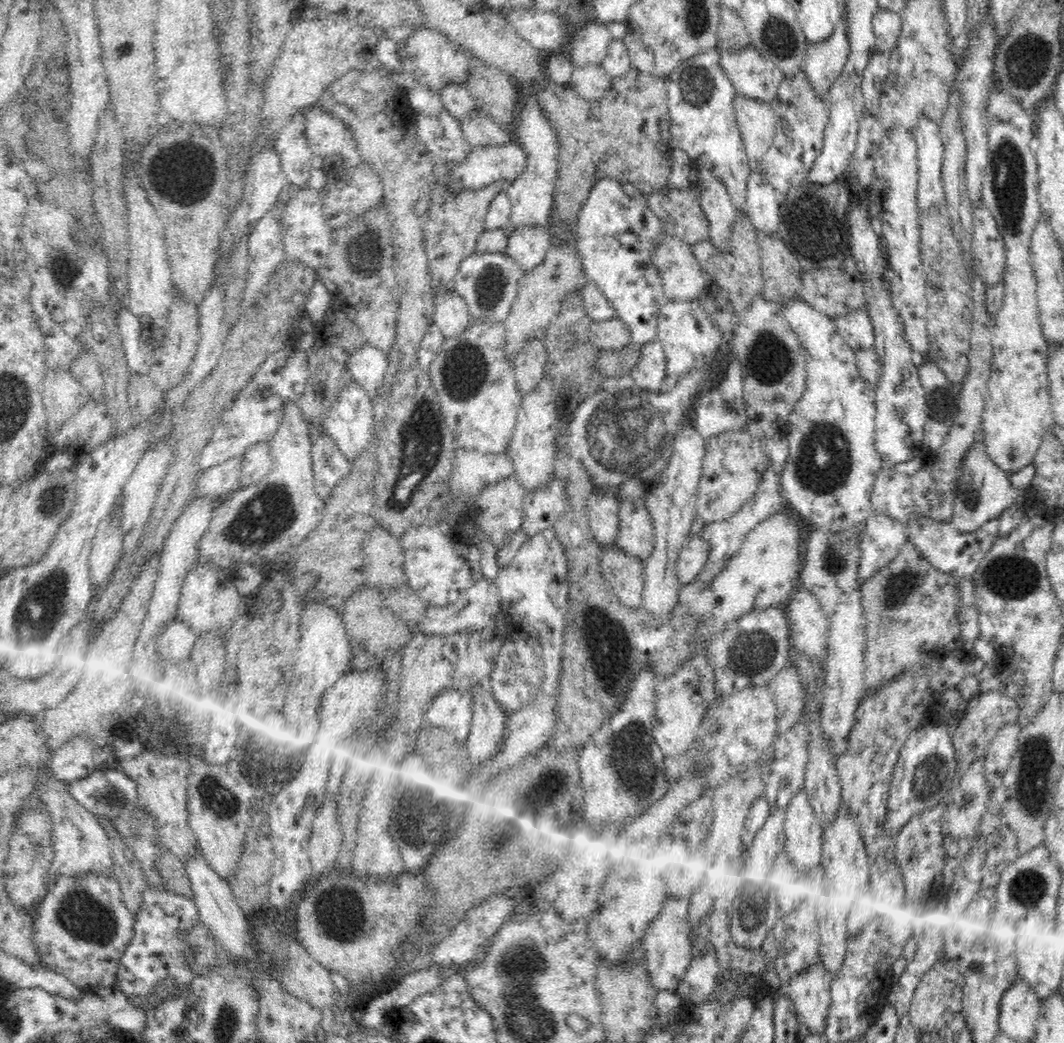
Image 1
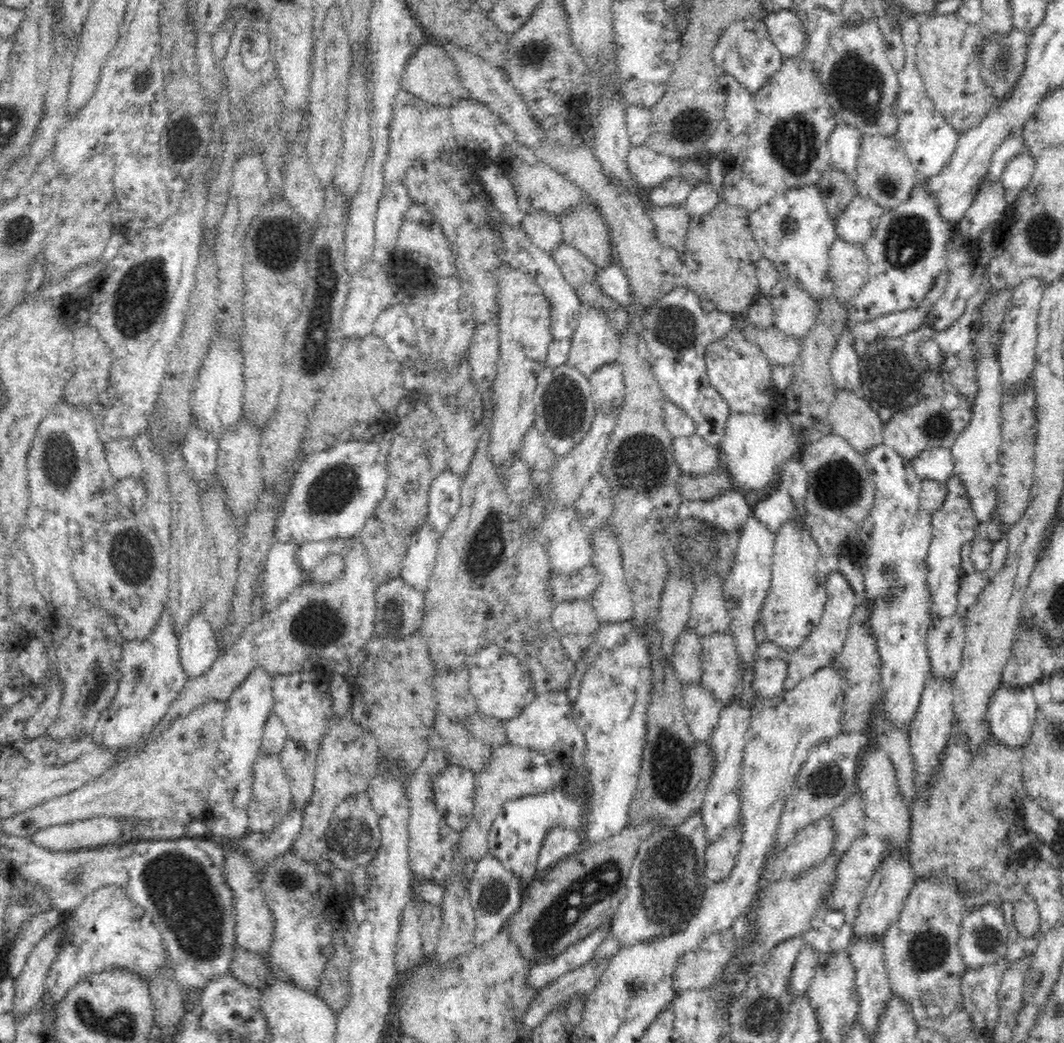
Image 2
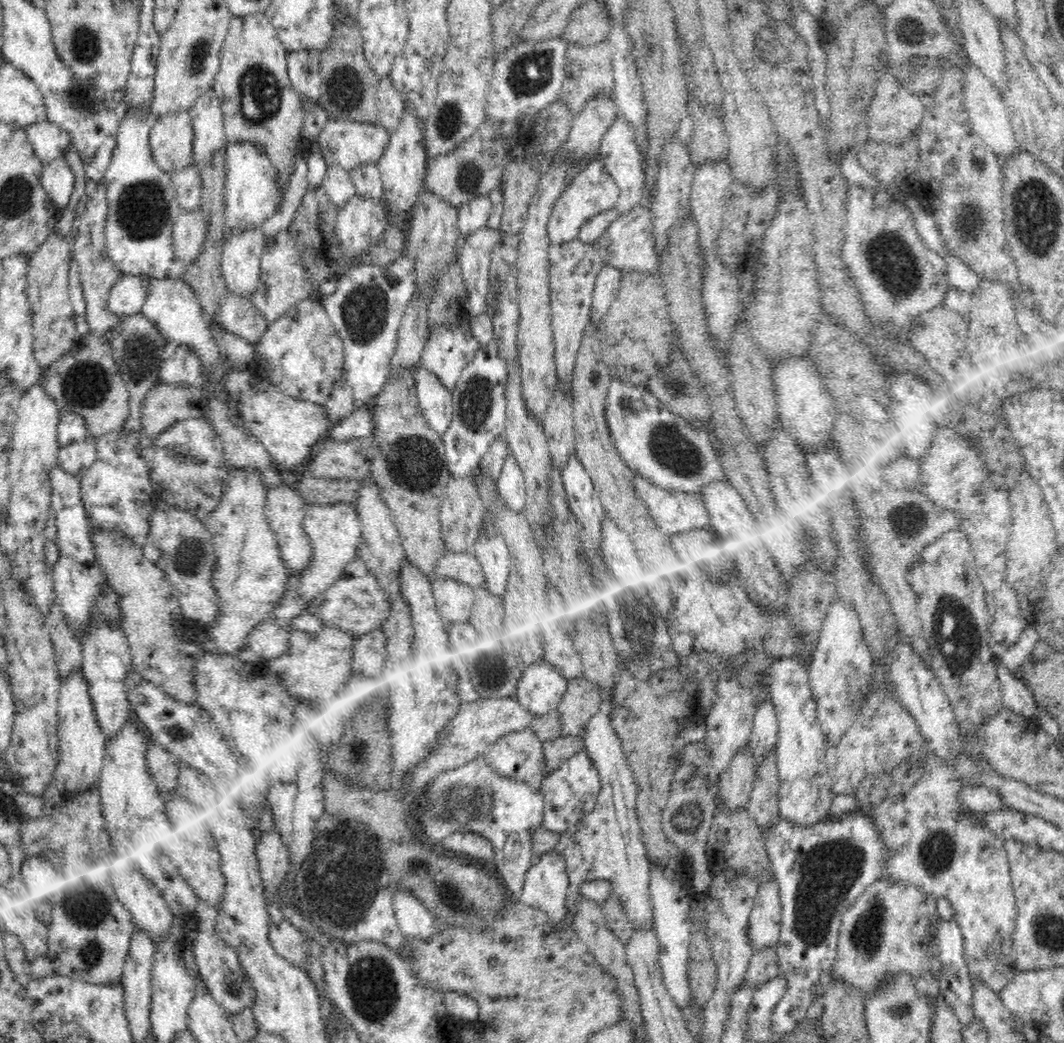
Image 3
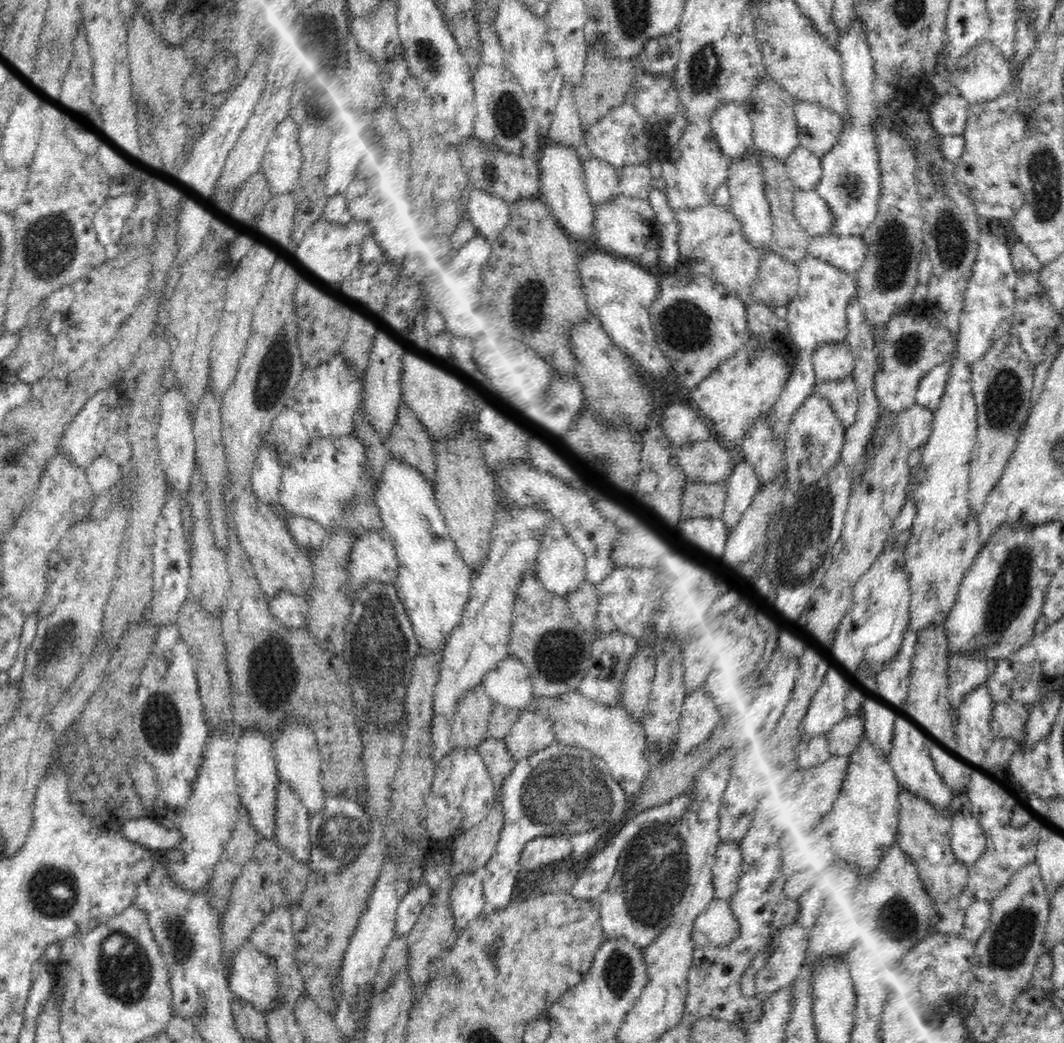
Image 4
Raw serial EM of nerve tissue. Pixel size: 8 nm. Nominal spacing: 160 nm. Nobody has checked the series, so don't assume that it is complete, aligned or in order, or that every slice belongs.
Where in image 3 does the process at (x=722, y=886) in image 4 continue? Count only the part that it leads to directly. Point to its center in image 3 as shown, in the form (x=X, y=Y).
(x=272, y=856)

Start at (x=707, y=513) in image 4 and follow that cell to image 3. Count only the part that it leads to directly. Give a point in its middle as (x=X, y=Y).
(x=315, y=491)

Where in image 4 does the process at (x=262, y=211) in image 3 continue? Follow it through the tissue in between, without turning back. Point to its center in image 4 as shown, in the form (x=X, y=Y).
(x=732, y=126)

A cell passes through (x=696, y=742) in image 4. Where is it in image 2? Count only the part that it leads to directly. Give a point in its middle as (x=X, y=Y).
(x=702, y=712)

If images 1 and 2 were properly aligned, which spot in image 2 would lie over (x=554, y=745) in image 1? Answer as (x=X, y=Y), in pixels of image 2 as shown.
(x=605, y=846)

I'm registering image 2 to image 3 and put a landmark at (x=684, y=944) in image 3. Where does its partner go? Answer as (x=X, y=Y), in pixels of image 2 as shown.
(x=368, y=971)

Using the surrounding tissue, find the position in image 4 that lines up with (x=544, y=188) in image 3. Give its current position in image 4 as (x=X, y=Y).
(x=403, y=181)

